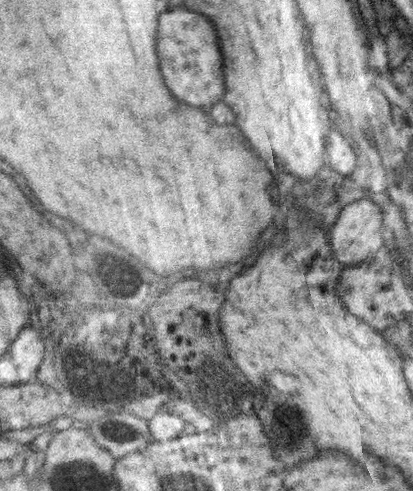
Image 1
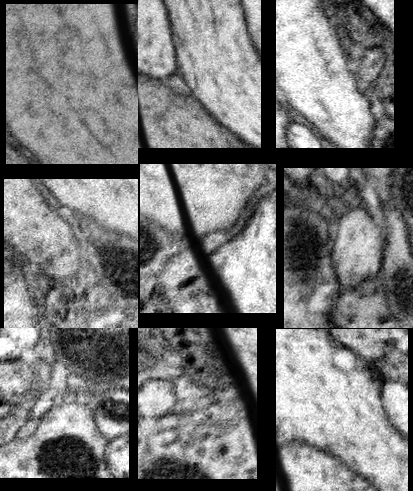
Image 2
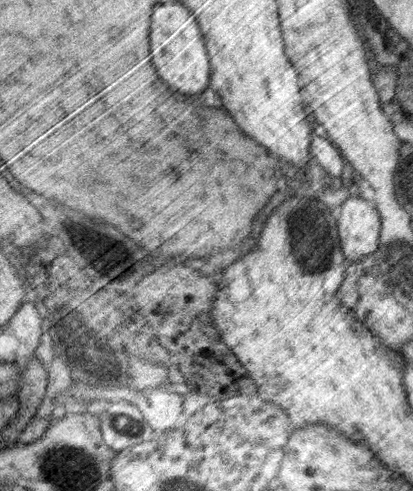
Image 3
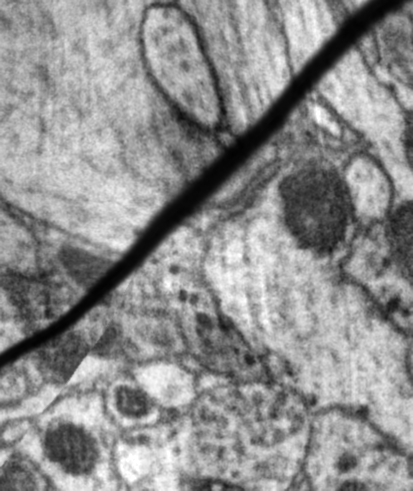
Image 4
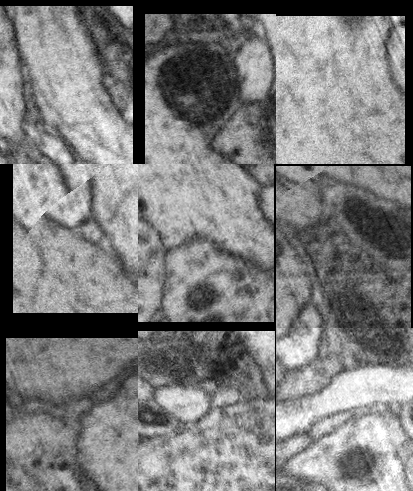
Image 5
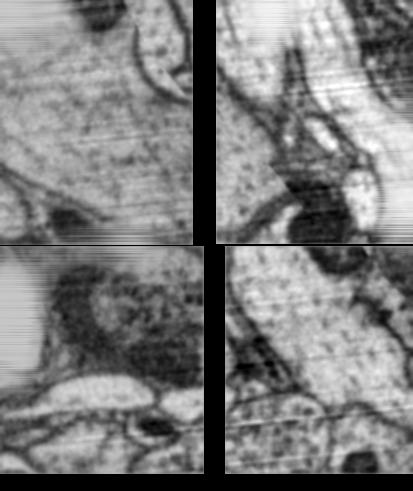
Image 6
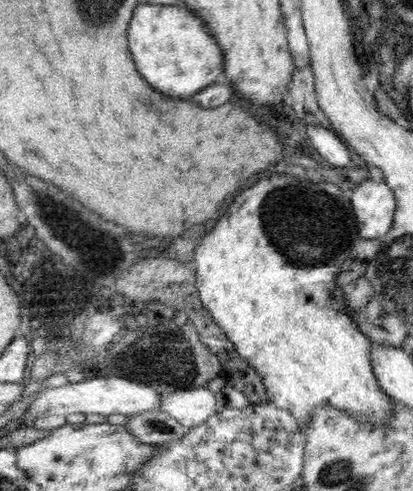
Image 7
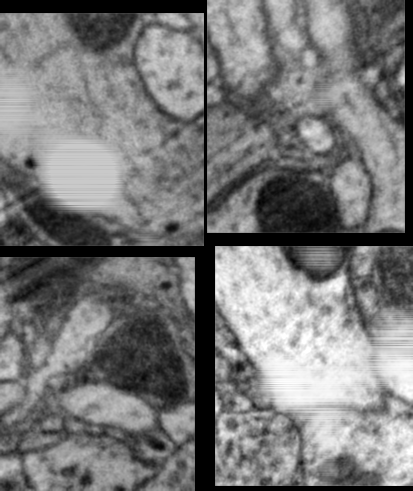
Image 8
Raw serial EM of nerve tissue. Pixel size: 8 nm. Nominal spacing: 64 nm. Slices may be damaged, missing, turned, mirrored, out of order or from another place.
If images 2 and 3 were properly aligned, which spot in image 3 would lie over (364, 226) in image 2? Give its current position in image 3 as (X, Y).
(363, 216)

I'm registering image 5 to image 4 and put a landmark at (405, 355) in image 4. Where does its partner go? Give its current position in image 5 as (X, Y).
(263, 200)

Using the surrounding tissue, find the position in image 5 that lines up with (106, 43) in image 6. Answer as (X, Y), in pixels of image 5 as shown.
(358, 55)

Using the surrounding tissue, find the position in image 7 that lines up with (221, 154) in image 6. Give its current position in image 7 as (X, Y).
(200, 151)

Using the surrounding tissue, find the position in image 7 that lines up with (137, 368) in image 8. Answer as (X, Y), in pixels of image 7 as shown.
(154, 365)

